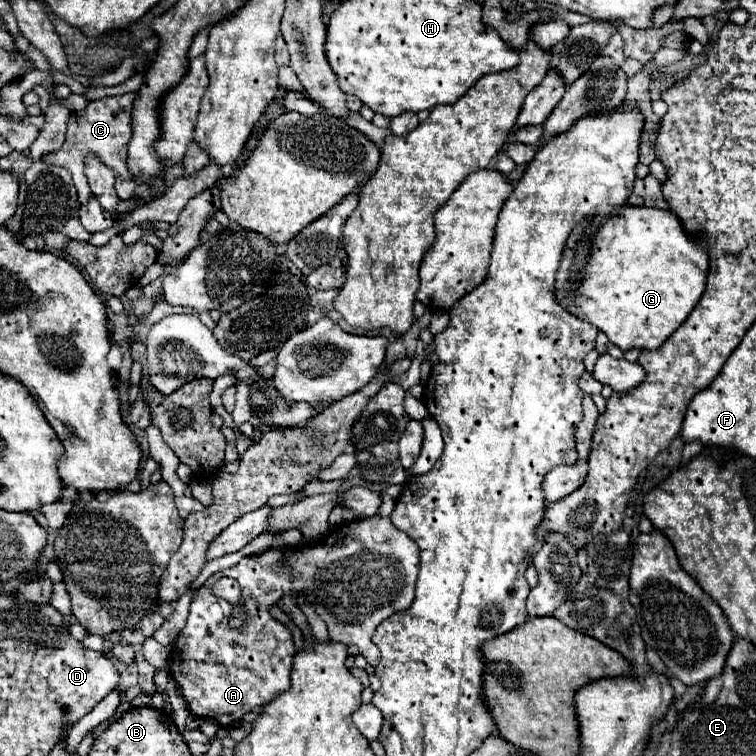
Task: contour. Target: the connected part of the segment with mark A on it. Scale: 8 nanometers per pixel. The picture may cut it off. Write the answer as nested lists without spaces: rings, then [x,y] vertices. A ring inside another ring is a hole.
[[[374,515],[338,527],[318,545],[268,549],[242,557],[238,565],[214,573],[194,593],[188,621],[172,651],[170,671],[180,685],[190,713],[212,719],[220,727],[230,727],[254,707],[290,689],[296,647],[290,631],[270,615],[270,605],[292,591],[304,593],[314,607],[320,603],[320,615],[328,625],[330,637],[346,645],[358,645],[368,665],[376,667],[380,651],[372,643],[374,629],[390,615],[406,611],[412,605],[420,567],[418,553],[420,549],[414,539],[396,529],[390,517]],[[220,577],[232,577],[240,585],[248,619],[242,629],[228,625],[232,605],[212,595],[212,585]]]

